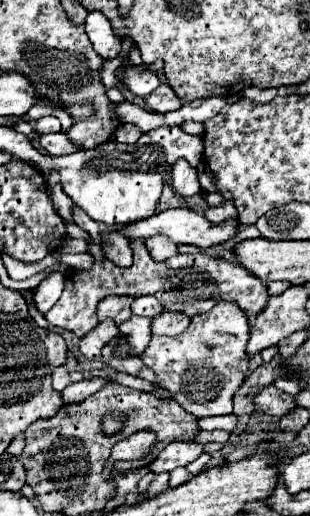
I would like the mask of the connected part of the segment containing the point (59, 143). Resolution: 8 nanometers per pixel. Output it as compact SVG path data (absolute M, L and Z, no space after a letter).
M58 132L58 134L40 134L38 136L38 144L42 150L46 150L52 156L62 156L62 154L70 154L80 150L78 146L72 146L72 142L68 142L68 138Z

